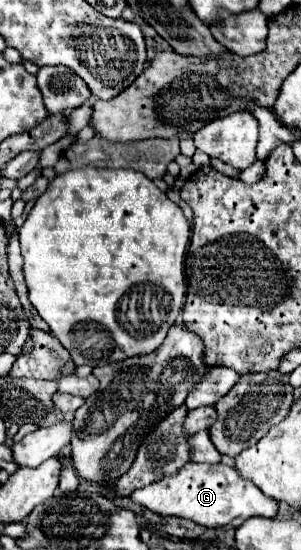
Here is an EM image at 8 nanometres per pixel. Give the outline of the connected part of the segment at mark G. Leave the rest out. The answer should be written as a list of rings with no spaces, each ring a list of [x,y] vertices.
[[[189,462],[175,476],[135,490],[129,500],[161,516],[187,518],[207,528],[239,528],[251,516],[275,518],[279,510],[277,500],[265,496],[251,480],[243,480],[235,468],[225,464]]]

